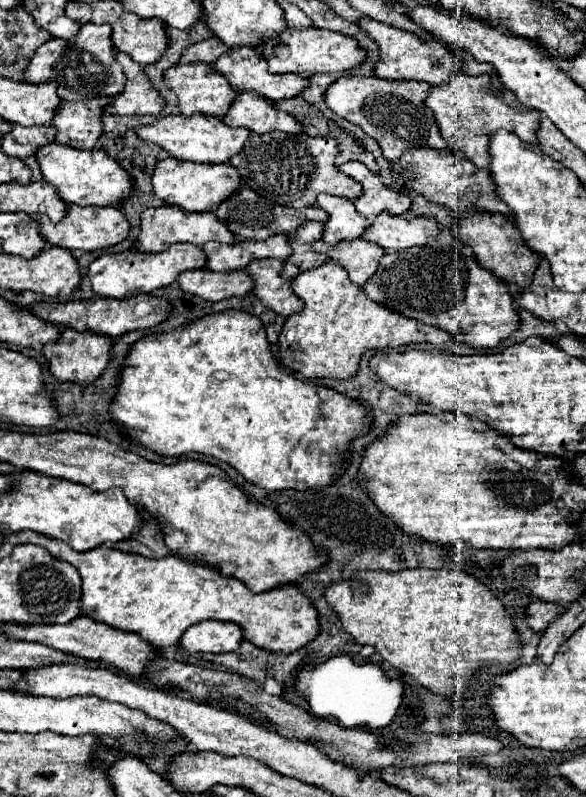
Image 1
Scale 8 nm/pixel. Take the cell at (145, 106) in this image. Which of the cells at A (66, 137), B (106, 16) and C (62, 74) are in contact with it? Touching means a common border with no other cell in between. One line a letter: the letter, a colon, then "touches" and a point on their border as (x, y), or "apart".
A: touches (107, 105)
B: touches (131, 57)
C: touches (123, 72)

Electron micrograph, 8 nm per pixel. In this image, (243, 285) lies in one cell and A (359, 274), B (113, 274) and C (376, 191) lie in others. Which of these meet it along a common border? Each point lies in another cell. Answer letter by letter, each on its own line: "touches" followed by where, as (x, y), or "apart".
A: apart
B: touches (189, 270)
C: apart

